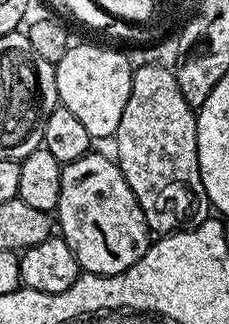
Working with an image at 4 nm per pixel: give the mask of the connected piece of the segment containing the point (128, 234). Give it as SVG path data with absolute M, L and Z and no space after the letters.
M89 154L63 165L60 169L60 193L54 216L58 221L59 235L70 246L81 269L94 276L113 276L130 270L134 262L144 257L150 243L150 229L144 221L138 198L127 185L117 161L112 158L107 160L104 156Z

